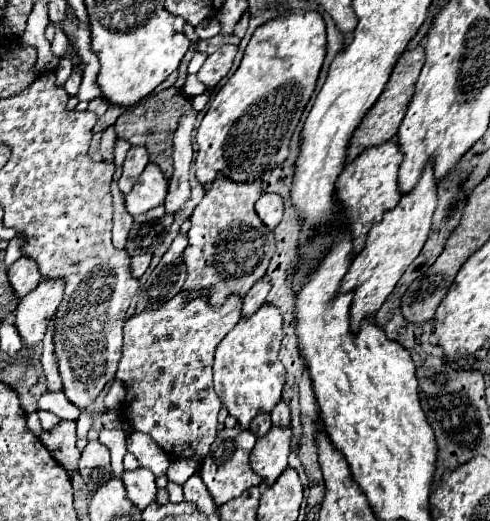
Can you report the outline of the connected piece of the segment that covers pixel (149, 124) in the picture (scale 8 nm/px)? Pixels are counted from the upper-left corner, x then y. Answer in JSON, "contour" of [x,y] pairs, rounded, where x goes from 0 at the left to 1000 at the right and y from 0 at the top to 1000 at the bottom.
{"contour":[[[341,169],[333,177],[320,177],[320,180],[304,184],[304,188],[296,188],[288,200],[263,203],[243,223],[243,230],[235,234],[239,261],[247,269],[263,269],[276,280],[296,280],[304,288],[304,307],[333,326],[333,338],[341,345],[349,345],[349,334],[353,334],[353,303],[349,303],[349,292],[353,292],[353,276],[349,276],[353,253],[357,253],[361,230],[369,223],[369,215],[378,215],[378,207],[390,207],[382,200],[378,184],[361,169]]]}

